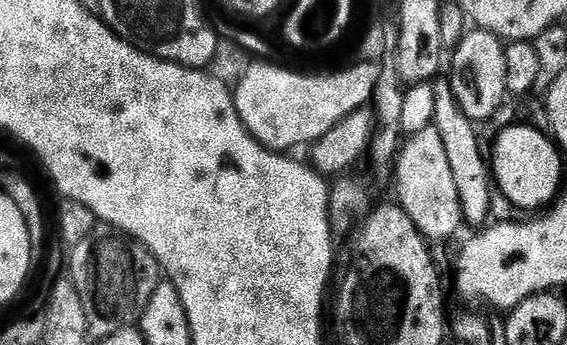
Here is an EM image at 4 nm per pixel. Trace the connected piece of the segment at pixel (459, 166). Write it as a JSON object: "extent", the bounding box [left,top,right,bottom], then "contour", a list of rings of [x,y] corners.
{"extent":[430,82,493,229],"contour":[[[450,82],[438,83],[430,88],[436,106],[433,126],[437,129],[437,133],[441,133],[445,154],[449,156],[449,169],[453,173],[453,181],[461,197],[463,222],[468,228],[471,226],[475,227],[471,229],[479,229],[491,219],[490,191],[493,188],[493,175],[489,170],[489,159],[481,153],[476,124],[465,117],[461,105],[457,105],[457,97],[453,97]]]}

